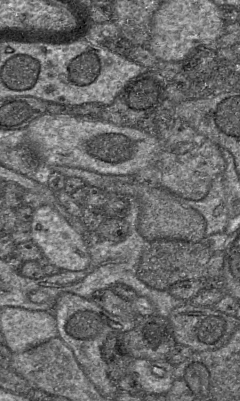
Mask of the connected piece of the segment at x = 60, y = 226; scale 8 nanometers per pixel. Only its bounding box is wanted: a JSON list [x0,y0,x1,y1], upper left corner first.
[31,204,90,271]

